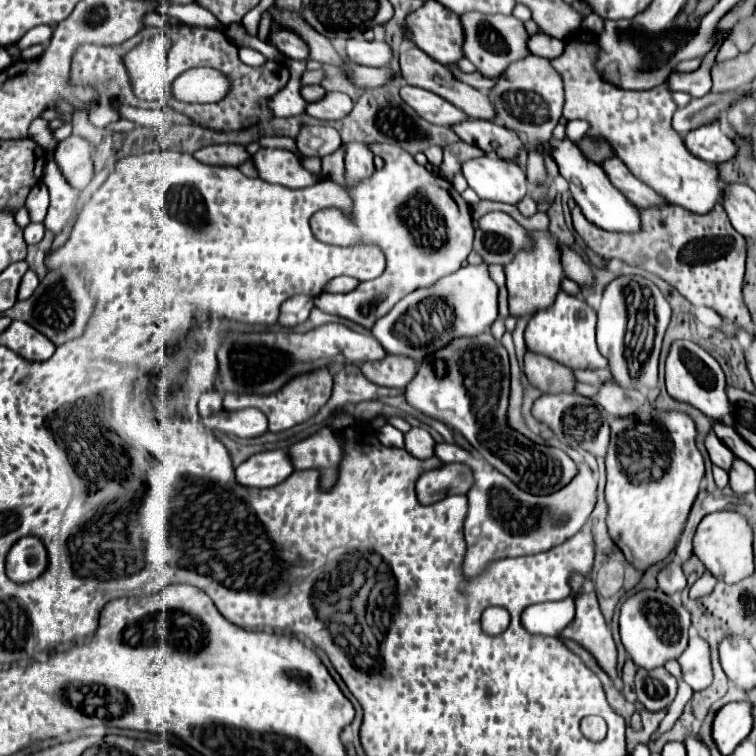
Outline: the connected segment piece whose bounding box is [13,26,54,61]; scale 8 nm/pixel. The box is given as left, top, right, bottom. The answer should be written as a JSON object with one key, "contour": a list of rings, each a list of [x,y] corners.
{"contour":[[[36,26],[36,28],[28,30],[24,34],[24,38],[20,38],[20,42],[18,42],[18,57],[14,58],[13,61],[21,58],[22,50],[26,50],[26,48],[30,48],[34,44],[46,44],[46,42],[50,42],[52,32],[54,32],[52,26]]]}

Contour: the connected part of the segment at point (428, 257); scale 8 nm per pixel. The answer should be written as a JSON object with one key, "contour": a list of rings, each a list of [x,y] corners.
{"contour":[[[374,144],[372,150],[384,160],[384,168],[350,190],[354,198],[354,220],[346,220],[340,210],[320,210],[310,220],[312,232],[322,242],[336,246],[374,242],[384,250],[386,270],[378,278],[362,282],[356,290],[346,294],[322,292],[314,298],[316,308],[352,320],[364,328],[372,328],[372,324],[388,314],[406,294],[416,288],[428,288],[456,272],[470,254],[474,240],[470,206],[454,191],[451,182],[430,174],[400,146]]]}

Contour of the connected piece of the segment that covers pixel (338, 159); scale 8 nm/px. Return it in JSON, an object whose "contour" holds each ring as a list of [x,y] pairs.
{"contour":[[[340,146],[334,154],[322,158],[320,178],[332,178],[334,182],[342,182],[342,186],[346,186],[344,182],[344,146]]]}

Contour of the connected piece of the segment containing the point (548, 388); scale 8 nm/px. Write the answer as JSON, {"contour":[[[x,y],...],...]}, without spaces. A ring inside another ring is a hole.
{"contour":[[[526,352],[524,374],[534,388],[546,394],[554,394],[554,392],[574,394],[576,390],[576,378],[572,370],[540,354]]]}

